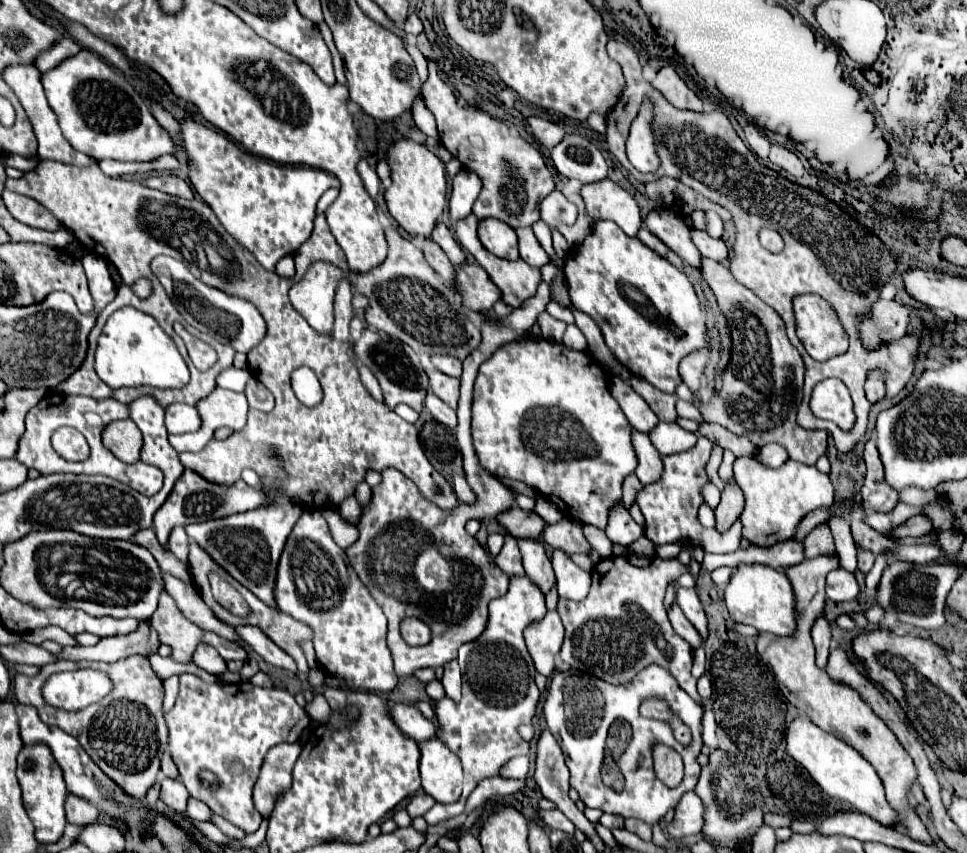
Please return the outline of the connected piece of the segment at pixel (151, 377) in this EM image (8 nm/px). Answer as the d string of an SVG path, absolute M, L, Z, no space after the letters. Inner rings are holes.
M125 306L113 312L99 336L95 354L95 370L111 388L151 386L151 388L183 388L189 382L189 368L181 358L175 342L163 332L153 316Z

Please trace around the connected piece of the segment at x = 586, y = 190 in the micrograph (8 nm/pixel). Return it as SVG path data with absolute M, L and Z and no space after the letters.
M611 180L585 184L581 188L581 196L587 206L587 214L593 220L611 220L615 222L627 236L635 236L643 224L639 206L635 198L619 188Z

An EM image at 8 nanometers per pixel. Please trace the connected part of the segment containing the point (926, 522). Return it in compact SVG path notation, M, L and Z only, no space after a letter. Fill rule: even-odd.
M917 514L917 516L905 520L905 522L903 522L901 526L897 526L895 530L891 530L891 532L889 532L889 538L893 538L893 540L907 538L907 536L915 536L915 538L917 538L917 536L927 534L931 528L933 528L931 520L929 520L927 516L923 516L923 514Z

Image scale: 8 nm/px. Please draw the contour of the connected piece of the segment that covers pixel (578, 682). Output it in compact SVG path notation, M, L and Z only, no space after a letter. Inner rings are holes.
M649 666L645 668L643 672L639 672L635 676L633 682L625 684L625 686L611 686L607 682L601 682L593 676L587 676L587 674L567 674L567 672L555 672L555 676L551 678L551 686L549 686L549 694L547 694L547 700L545 700L545 706L543 706L543 712L545 712L545 720L547 720L547 728L549 732L553 734L553 738L559 742L563 754L565 754L565 760L567 760L567 768L571 770L571 788L577 790L579 798L583 800L585 806L589 808L599 808L607 814L619 814L623 818L639 818L643 820L645 824L653 826L657 824L671 808L677 806L679 798L687 792L687 790L693 790L695 784L697 784L697 778L699 778L699 772L701 772L701 766L695 762L695 756L699 754L701 750L701 716L703 716L703 708L685 692L679 688L679 684L675 682L675 678L659 668L659 666ZM647 696L661 696L669 702L669 706L673 708L673 712L677 712L677 716L689 724L691 732L693 732L693 742L691 746L683 746L675 740L669 724L665 722L659 722L659 720L647 720L647 718L641 718L639 714L639 704L647 698ZM625 722L629 724L629 742L625 746ZM655 742L663 742L667 746L673 746L683 762L685 762L685 778L683 778L683 784L677 786L677 788L667 788L653 772L653 758L651 758L651 746ZM603 774L609 774L609 784L603 780Z

